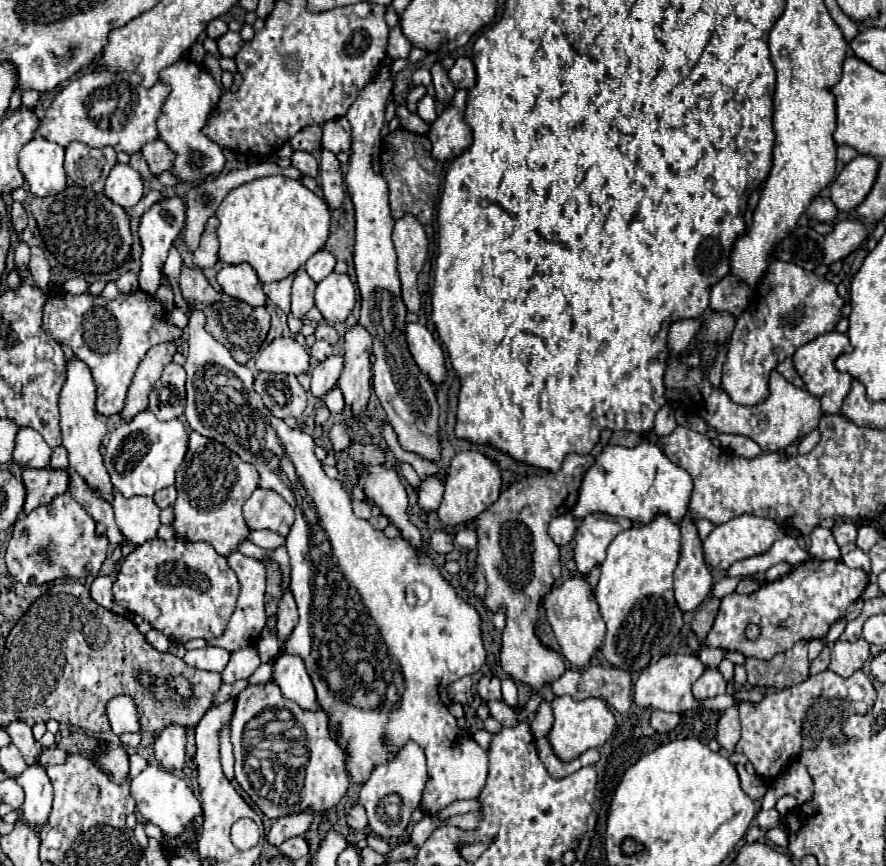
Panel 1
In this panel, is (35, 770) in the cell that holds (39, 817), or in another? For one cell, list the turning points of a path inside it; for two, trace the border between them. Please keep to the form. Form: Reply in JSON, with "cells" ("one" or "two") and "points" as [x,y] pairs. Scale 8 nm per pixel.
{"cells":"one","points":[[39,802]]}

